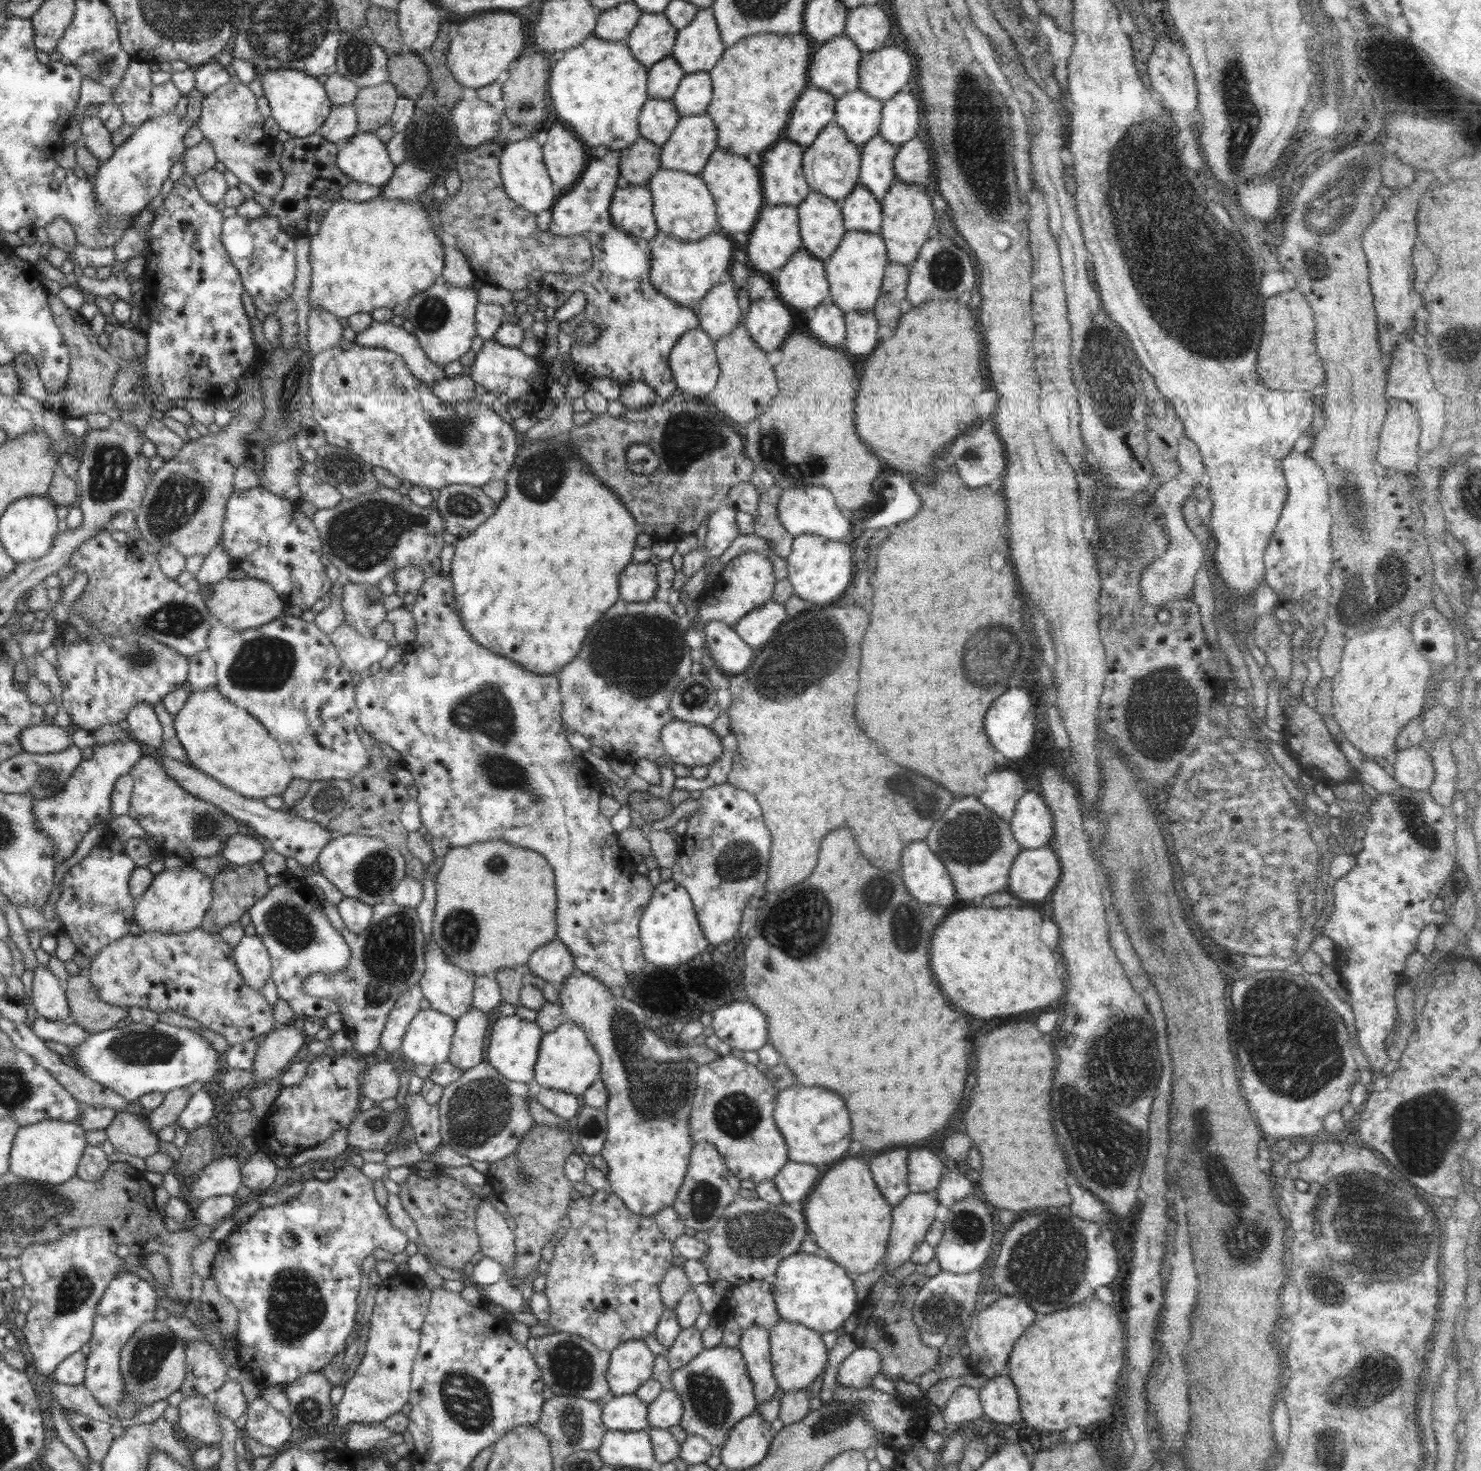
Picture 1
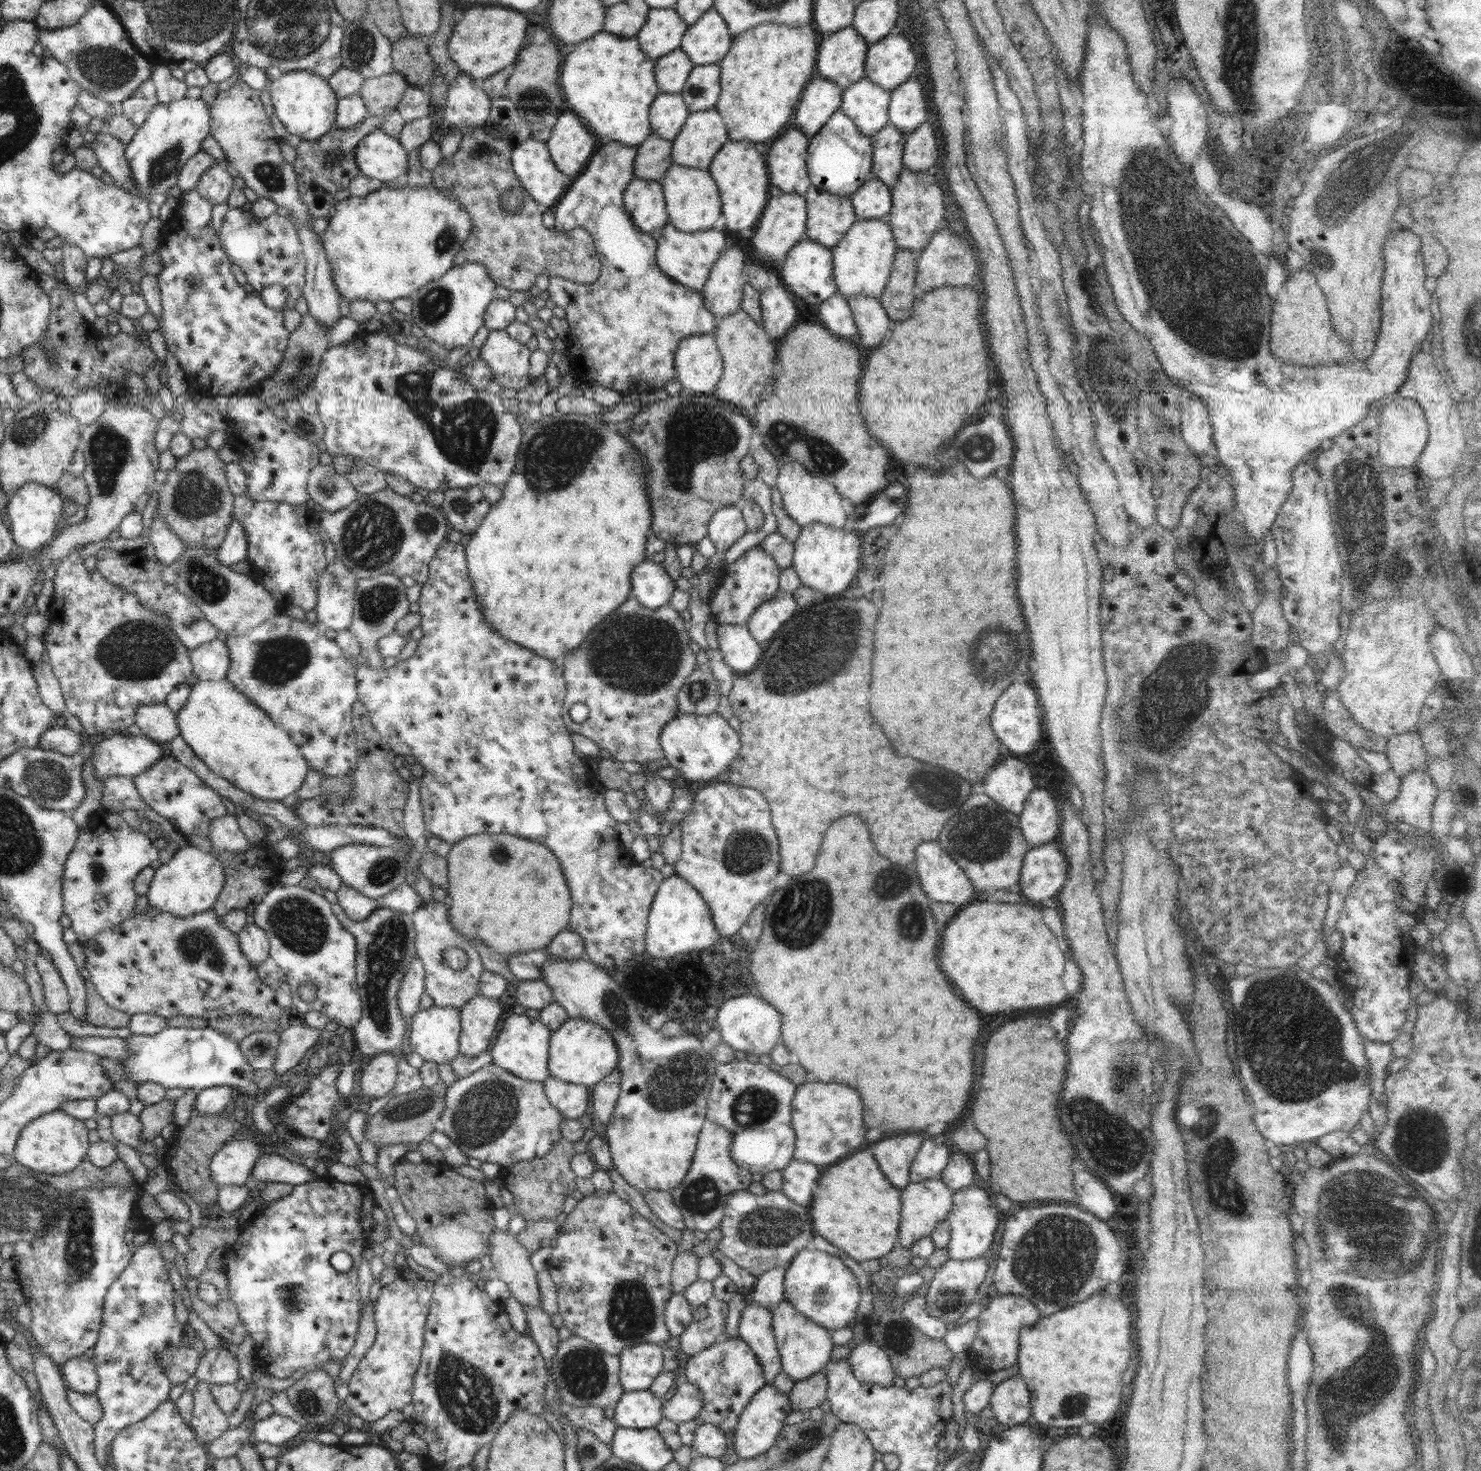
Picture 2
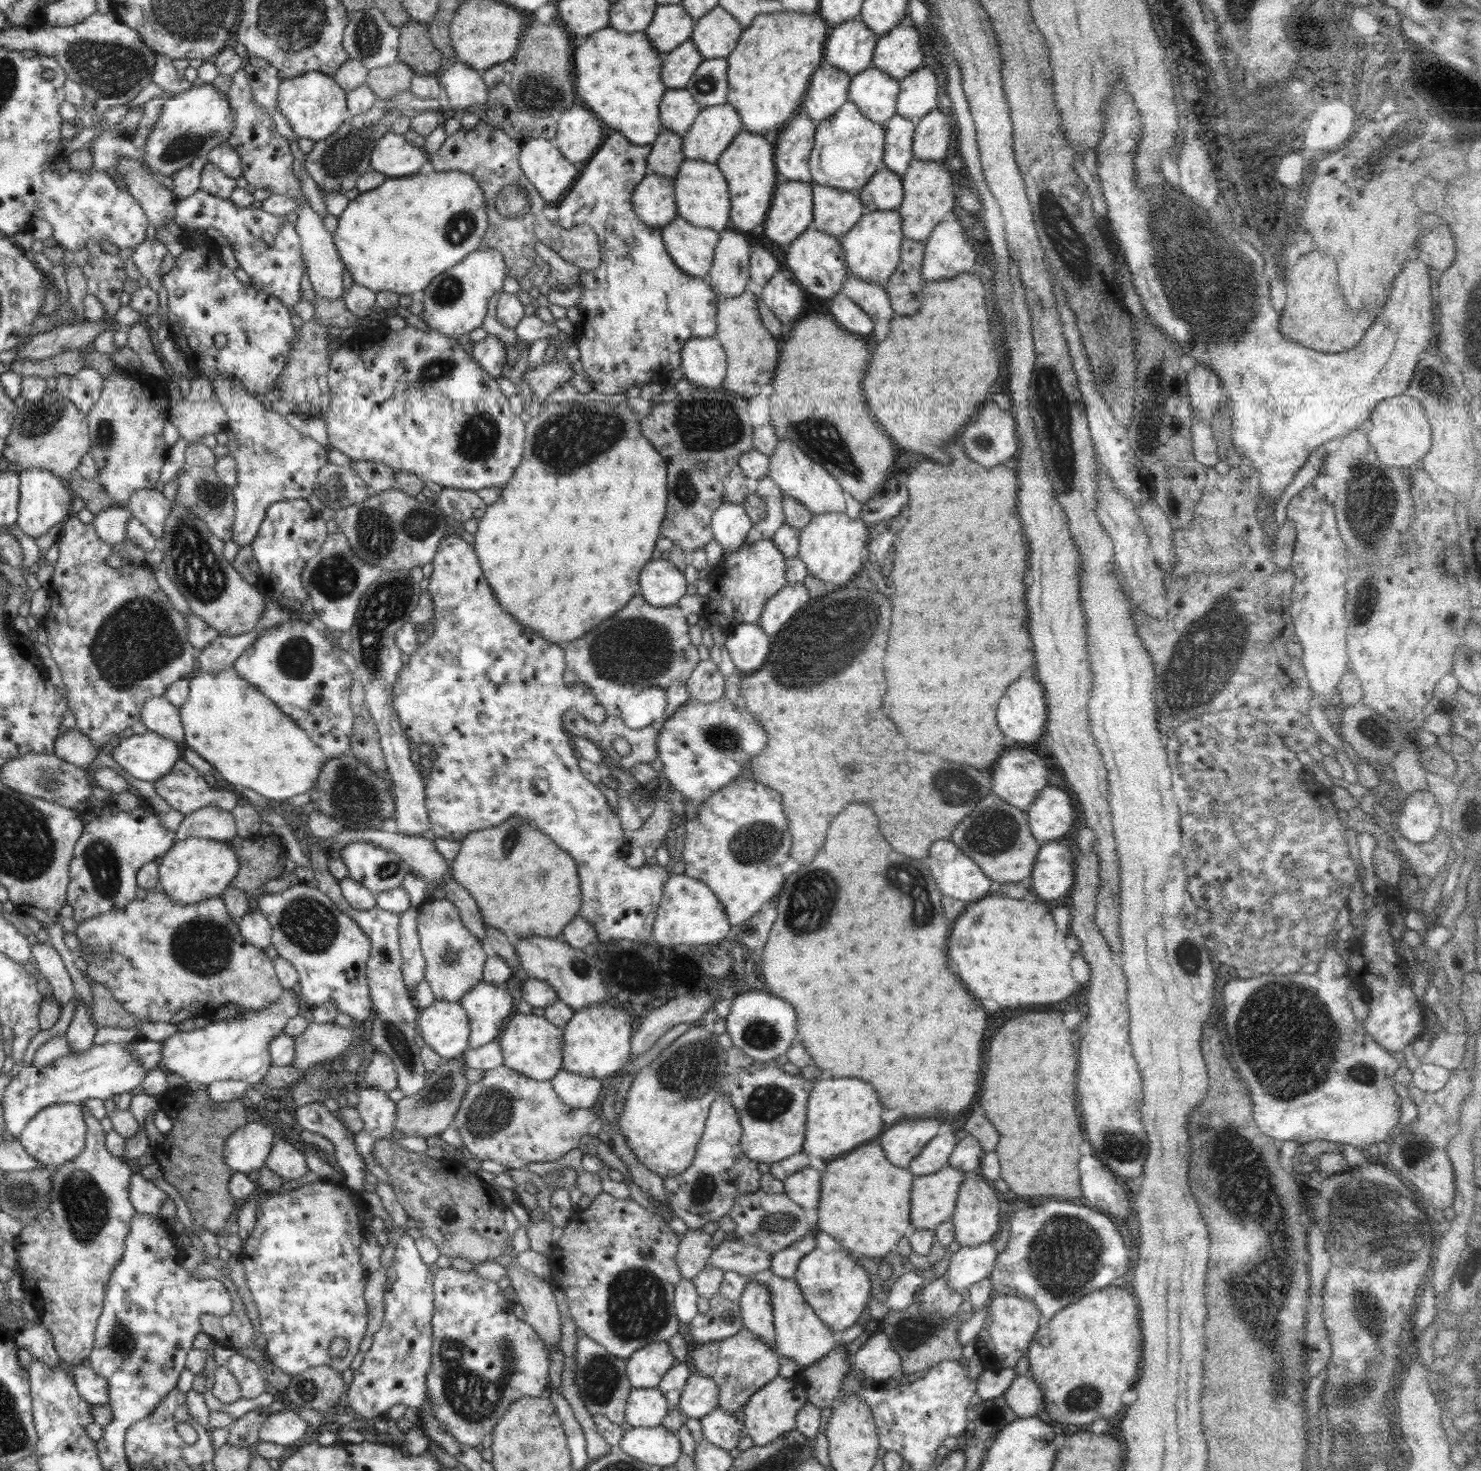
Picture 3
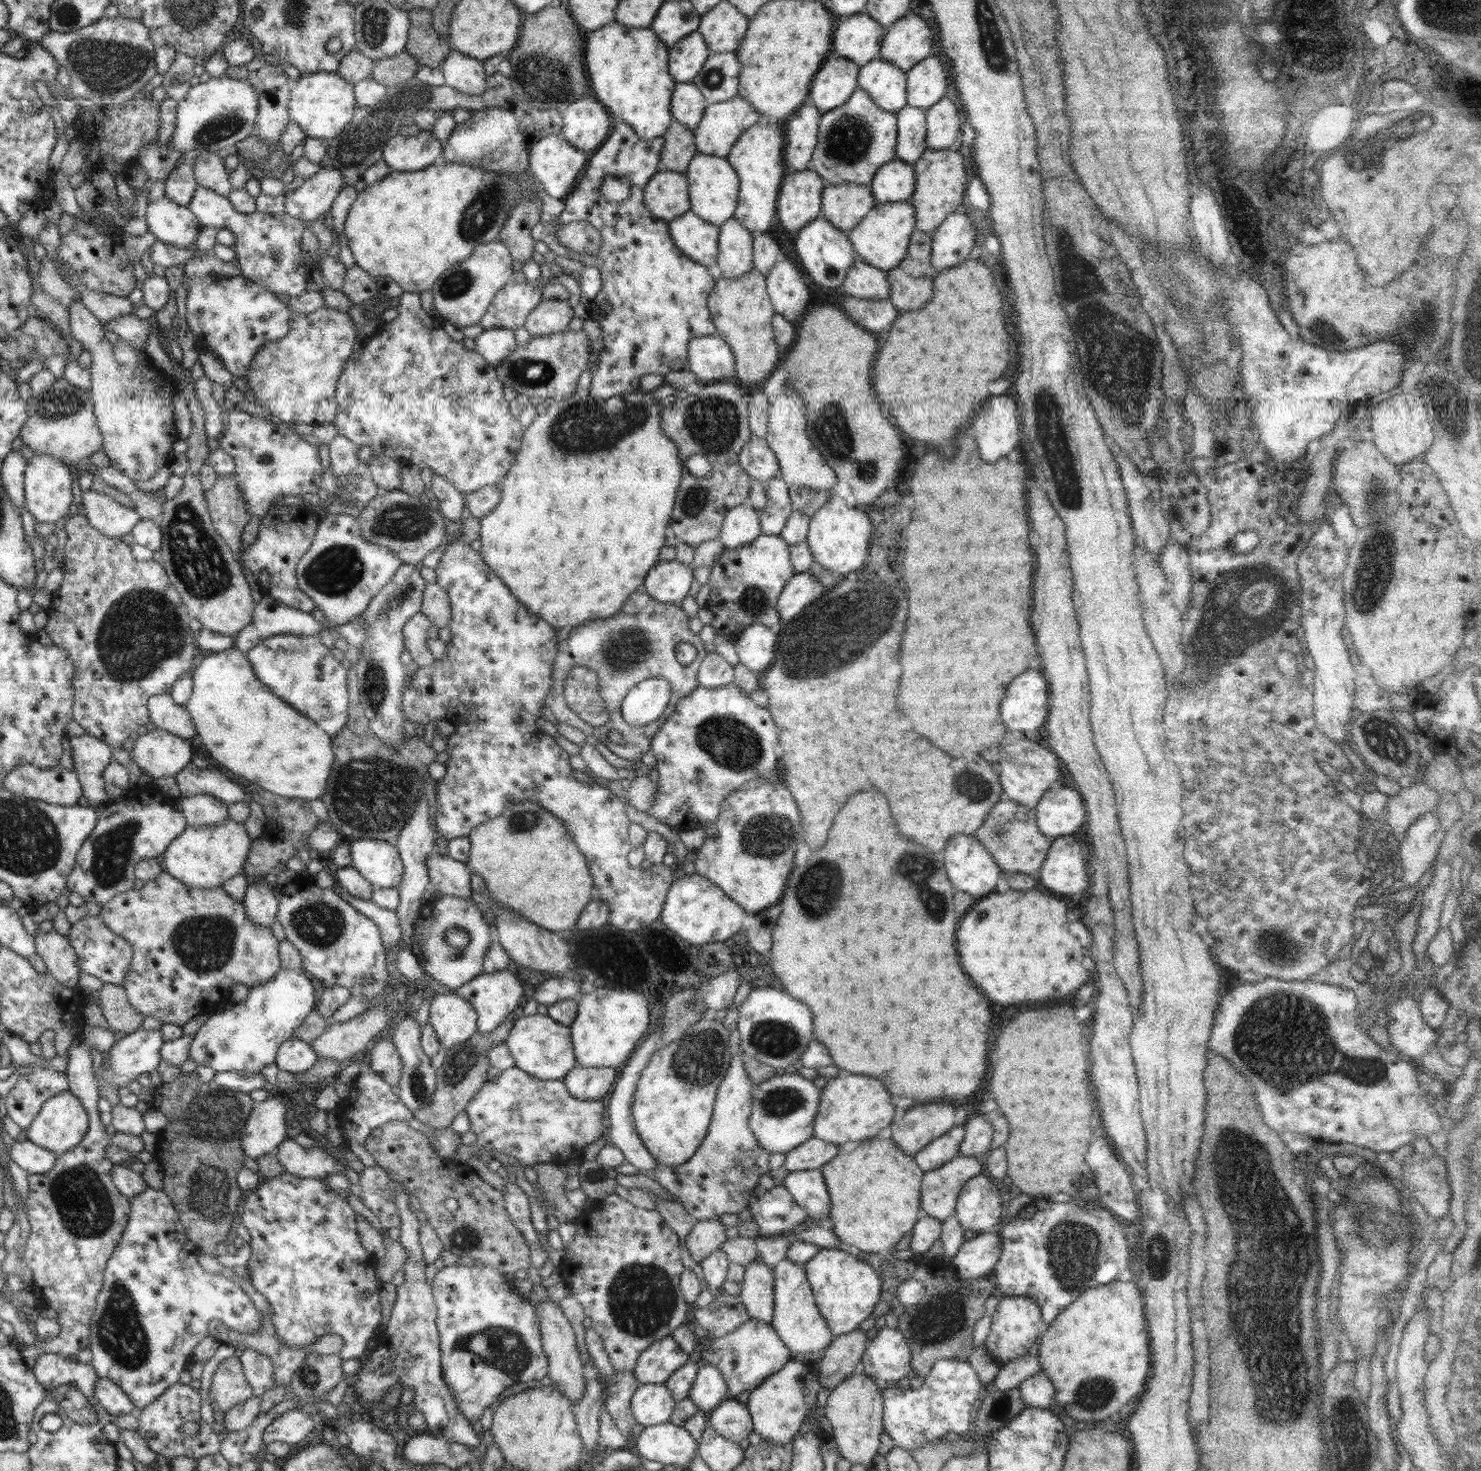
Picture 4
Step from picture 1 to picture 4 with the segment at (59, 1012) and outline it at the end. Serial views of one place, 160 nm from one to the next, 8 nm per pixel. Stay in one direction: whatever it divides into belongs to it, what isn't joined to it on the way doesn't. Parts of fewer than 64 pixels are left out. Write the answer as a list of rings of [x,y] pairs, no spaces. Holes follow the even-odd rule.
[[[38,930],[33,937],[36,942],[36,953],[48,967],[48,974],[60,985],[76,988],[80,978],[80,967],[76,952],[68,938],[54,930],[48,933]]]

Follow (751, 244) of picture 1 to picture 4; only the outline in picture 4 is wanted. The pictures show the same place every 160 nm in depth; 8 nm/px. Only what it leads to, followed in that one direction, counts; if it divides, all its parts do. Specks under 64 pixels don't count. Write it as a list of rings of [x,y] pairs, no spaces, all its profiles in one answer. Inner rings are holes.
[[[812,168],[806,170],[788,170],[783,176],[780,192],[777,196],[777,220],[782,230],[798,231],[804,225],[819,216],[821,209],[821,192],[826,182]]]

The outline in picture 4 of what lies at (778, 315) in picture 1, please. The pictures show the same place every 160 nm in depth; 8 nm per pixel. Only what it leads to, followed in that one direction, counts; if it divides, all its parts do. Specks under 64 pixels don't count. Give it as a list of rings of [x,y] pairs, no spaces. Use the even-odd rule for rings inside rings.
[[[781,256],[766,277],[767,293],[776,313],[797,324],[802,319],[810,300],[810,291],[804,284],[800,270]]]

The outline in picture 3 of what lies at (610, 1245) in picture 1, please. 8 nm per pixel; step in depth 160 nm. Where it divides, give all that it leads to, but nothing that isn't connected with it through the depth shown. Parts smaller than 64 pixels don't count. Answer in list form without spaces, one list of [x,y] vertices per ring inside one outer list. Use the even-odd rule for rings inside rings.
[[[602,1191],[596,1198],[592,1199],[590,1206],[585,1210],[573,1211],[569,1216],[568,1225],[565,1226],[564,1233],[558,1242],[554,1243],[547,1259],[551,1266],[551,1281],[550,1284],[554,1288],[560,1288],[566,1293],[569,1300],[569,1311],[576,1328],[584,1332],[585,1336],[601,1344],[610,1354],[618,1358],[626,1360],[633,1352],[639,1348],[650,1344],[651,1342],[667,1341],[671,1339],[676,1333],[683,1331],[683,1327],[678,1322],[678,1317],[675,1313],[673,1298],[675,1293],[675,1286],[681,1279],[680,1271],[676,1262],[676,1255],[679,1249],[678,1235],[672,1231],[669,1222],[664,1218],[653,1215],[646,1208],[636,1203],[632,1199],[619,1199],[607,1192]]]

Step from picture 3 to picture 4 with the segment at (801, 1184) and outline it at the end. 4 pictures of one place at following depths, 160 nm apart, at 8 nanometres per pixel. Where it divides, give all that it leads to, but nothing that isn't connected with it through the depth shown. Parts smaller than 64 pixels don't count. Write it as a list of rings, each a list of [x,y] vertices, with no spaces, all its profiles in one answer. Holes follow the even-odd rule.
[[[821,1169],[789,1172],[782,1185],[807,1212],[811,1222],[827,1221],[831,1200]]]

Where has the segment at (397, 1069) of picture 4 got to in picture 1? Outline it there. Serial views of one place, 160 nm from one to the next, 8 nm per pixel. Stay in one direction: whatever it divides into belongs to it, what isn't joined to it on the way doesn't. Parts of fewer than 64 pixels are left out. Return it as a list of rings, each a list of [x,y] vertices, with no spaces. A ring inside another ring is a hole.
[[[385,1056],[369,1063],[367,1071],[361,1078],[361,1091],[364,1096],[378,1105],[383,1100],[394,1098],[399,1093],[403,1079],[396,1067]]]

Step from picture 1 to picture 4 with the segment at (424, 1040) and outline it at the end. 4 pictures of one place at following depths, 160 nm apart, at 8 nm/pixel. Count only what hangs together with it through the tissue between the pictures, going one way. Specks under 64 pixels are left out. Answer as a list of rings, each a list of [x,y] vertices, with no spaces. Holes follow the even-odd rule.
[[[452,992],[432,998],[429,1020],[441,1046],[447,1049],[466,1042],[478,1031],[474,1007]]]

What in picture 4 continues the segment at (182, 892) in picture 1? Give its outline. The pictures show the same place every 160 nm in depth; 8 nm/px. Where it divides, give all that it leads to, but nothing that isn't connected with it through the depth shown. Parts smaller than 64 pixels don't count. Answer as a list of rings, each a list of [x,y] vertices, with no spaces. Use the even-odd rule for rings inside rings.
[[[227,818],[214,826],[187,826],[163,852],[163,870],[192,888],[216,888],[236,874],[243,874],[252,840],[244,824]]]

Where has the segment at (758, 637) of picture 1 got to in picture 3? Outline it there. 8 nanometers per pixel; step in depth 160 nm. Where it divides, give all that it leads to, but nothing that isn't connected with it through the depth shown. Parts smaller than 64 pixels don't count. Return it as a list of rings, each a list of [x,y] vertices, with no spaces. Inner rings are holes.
[[[802,582],[787,583],[768,600],[758,624],[768,636],[774,638],[774,634],[783,627],[783,624],[786,624],[796,611],[803,608],[810,600],[808,589]]]

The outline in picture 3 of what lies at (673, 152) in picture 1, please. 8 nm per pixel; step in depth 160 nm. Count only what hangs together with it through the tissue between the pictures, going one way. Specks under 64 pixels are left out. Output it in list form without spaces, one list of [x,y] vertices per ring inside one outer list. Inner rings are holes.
[[[731,104],[701,107],[694,124],[683,136],[684,158],[714,164],[742,130],[740,115]]]

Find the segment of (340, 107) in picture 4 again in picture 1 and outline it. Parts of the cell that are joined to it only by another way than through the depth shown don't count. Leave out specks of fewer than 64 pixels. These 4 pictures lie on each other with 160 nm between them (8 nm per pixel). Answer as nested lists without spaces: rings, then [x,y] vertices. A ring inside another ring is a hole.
[[[266,70],[259,76],[265,100],[271,110],[271,118],[276,121],[280,131],[292,137],[312,136],[319,132],[330,111],[334,107],[325,91],[323,80],[306,72],[294,70]]]

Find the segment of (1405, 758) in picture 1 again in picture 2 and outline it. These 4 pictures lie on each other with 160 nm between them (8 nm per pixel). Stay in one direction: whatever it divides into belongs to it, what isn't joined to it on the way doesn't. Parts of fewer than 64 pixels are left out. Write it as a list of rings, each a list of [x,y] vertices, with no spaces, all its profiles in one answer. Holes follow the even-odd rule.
[[[1427,771],[1411,772],[1401,778],[1399,795],[1392,806],[1386,803],[1382,816],[1386,816],[1394,824],[1402,821],[1422,832],[1432,832],[1431,808],[1438,791]]]

